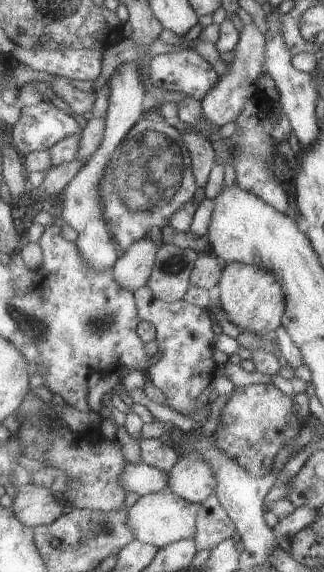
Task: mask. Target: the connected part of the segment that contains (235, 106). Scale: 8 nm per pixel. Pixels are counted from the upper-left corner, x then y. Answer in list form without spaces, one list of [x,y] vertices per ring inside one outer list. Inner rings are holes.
[[[253,21],[242,27],[237,43],[232,49],[234,51],[233,59],[227,64],[227,71],[225,71],[225,74],[220,75],[220,80],[217,82],[216,87],[213,88],[202,101],[206,118],[212,123],[211,130],[199,130],[204,136],[211,139],[213,133],[215,133],[221,125],[225,125],[225,123],[229,121],[235,121],[237,116],[241,113],[245,102],[259,93],[255,83],[257,83],[257,79],[261,77],[261,73],[265,73],[265,46],[266,40],[257,30],[257,26]]]

